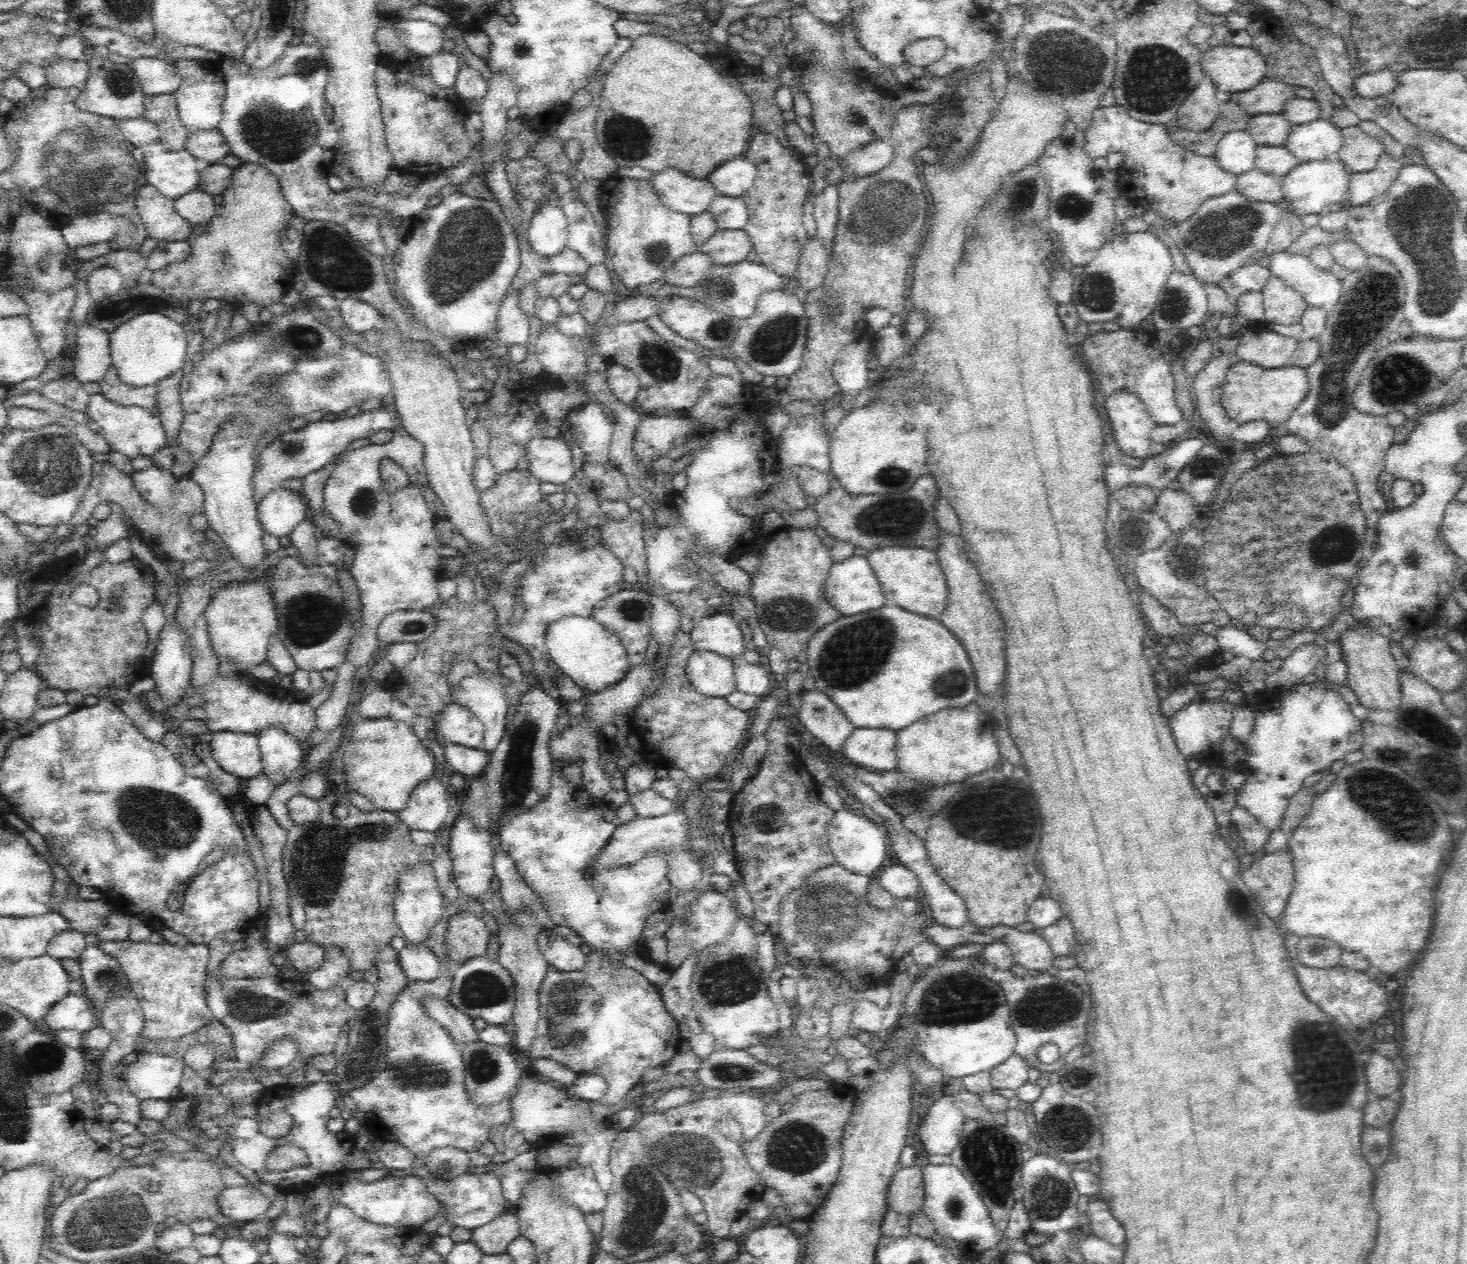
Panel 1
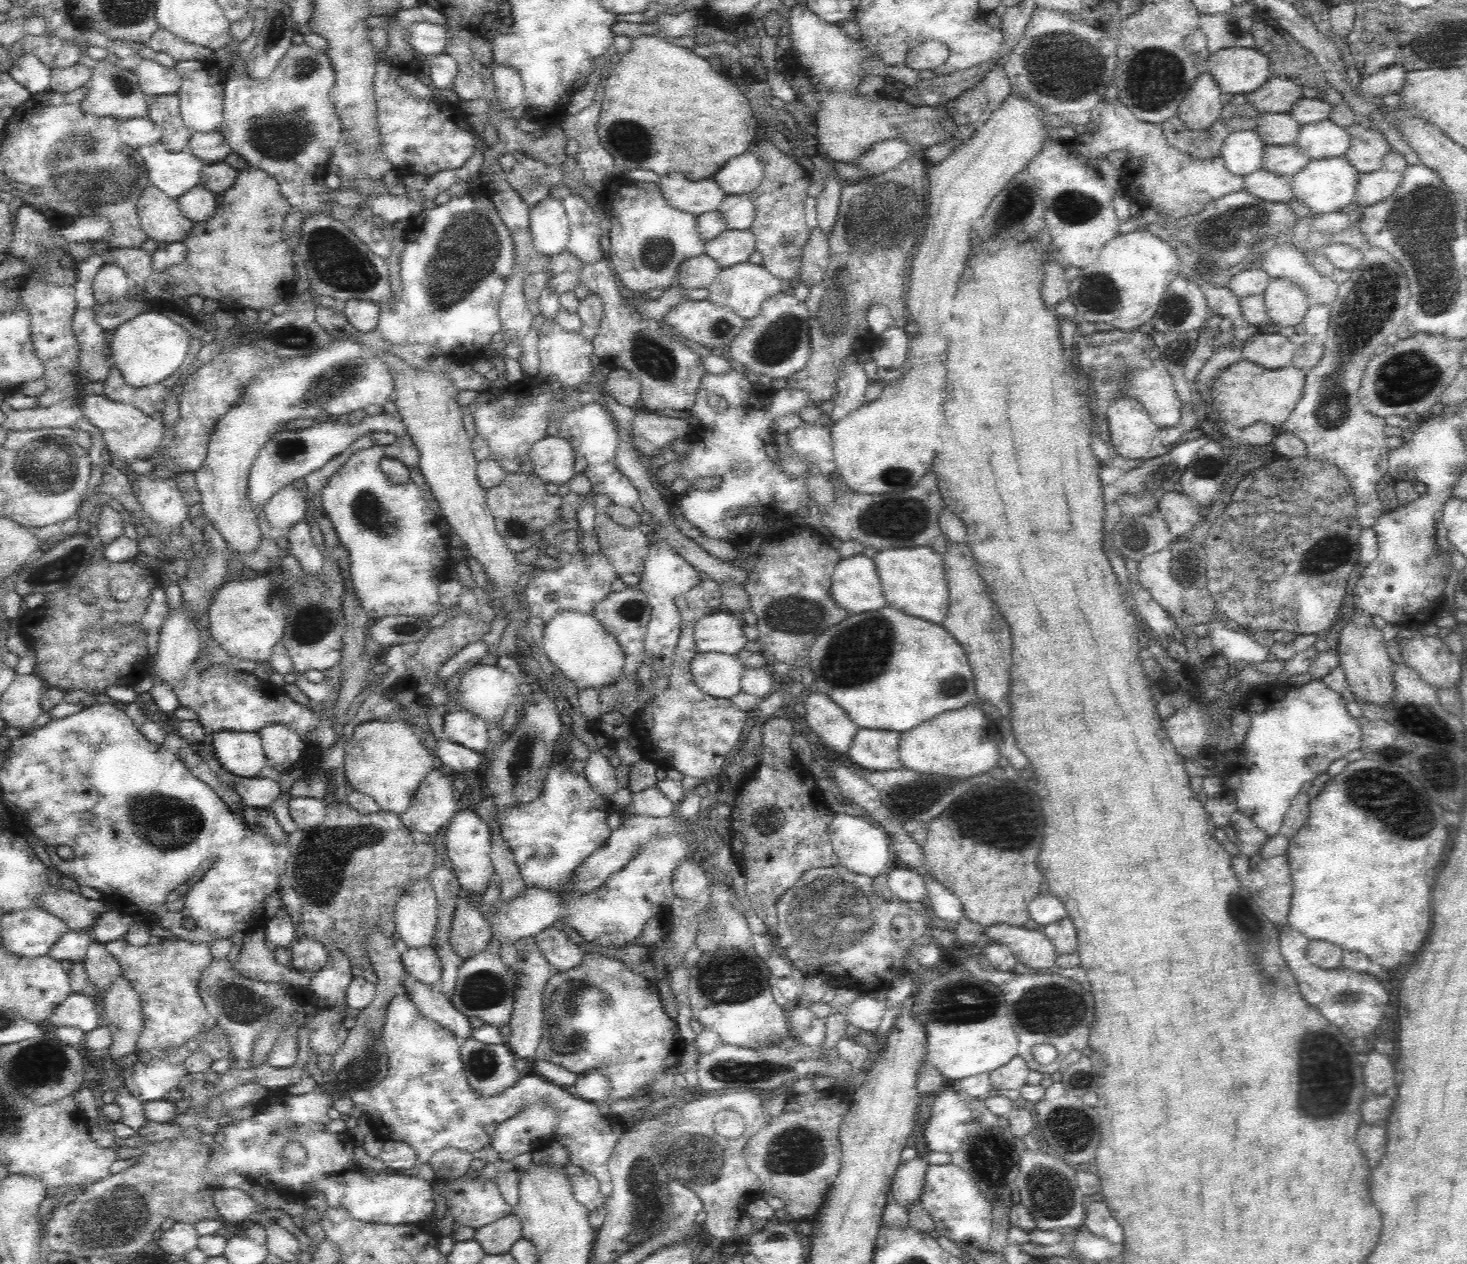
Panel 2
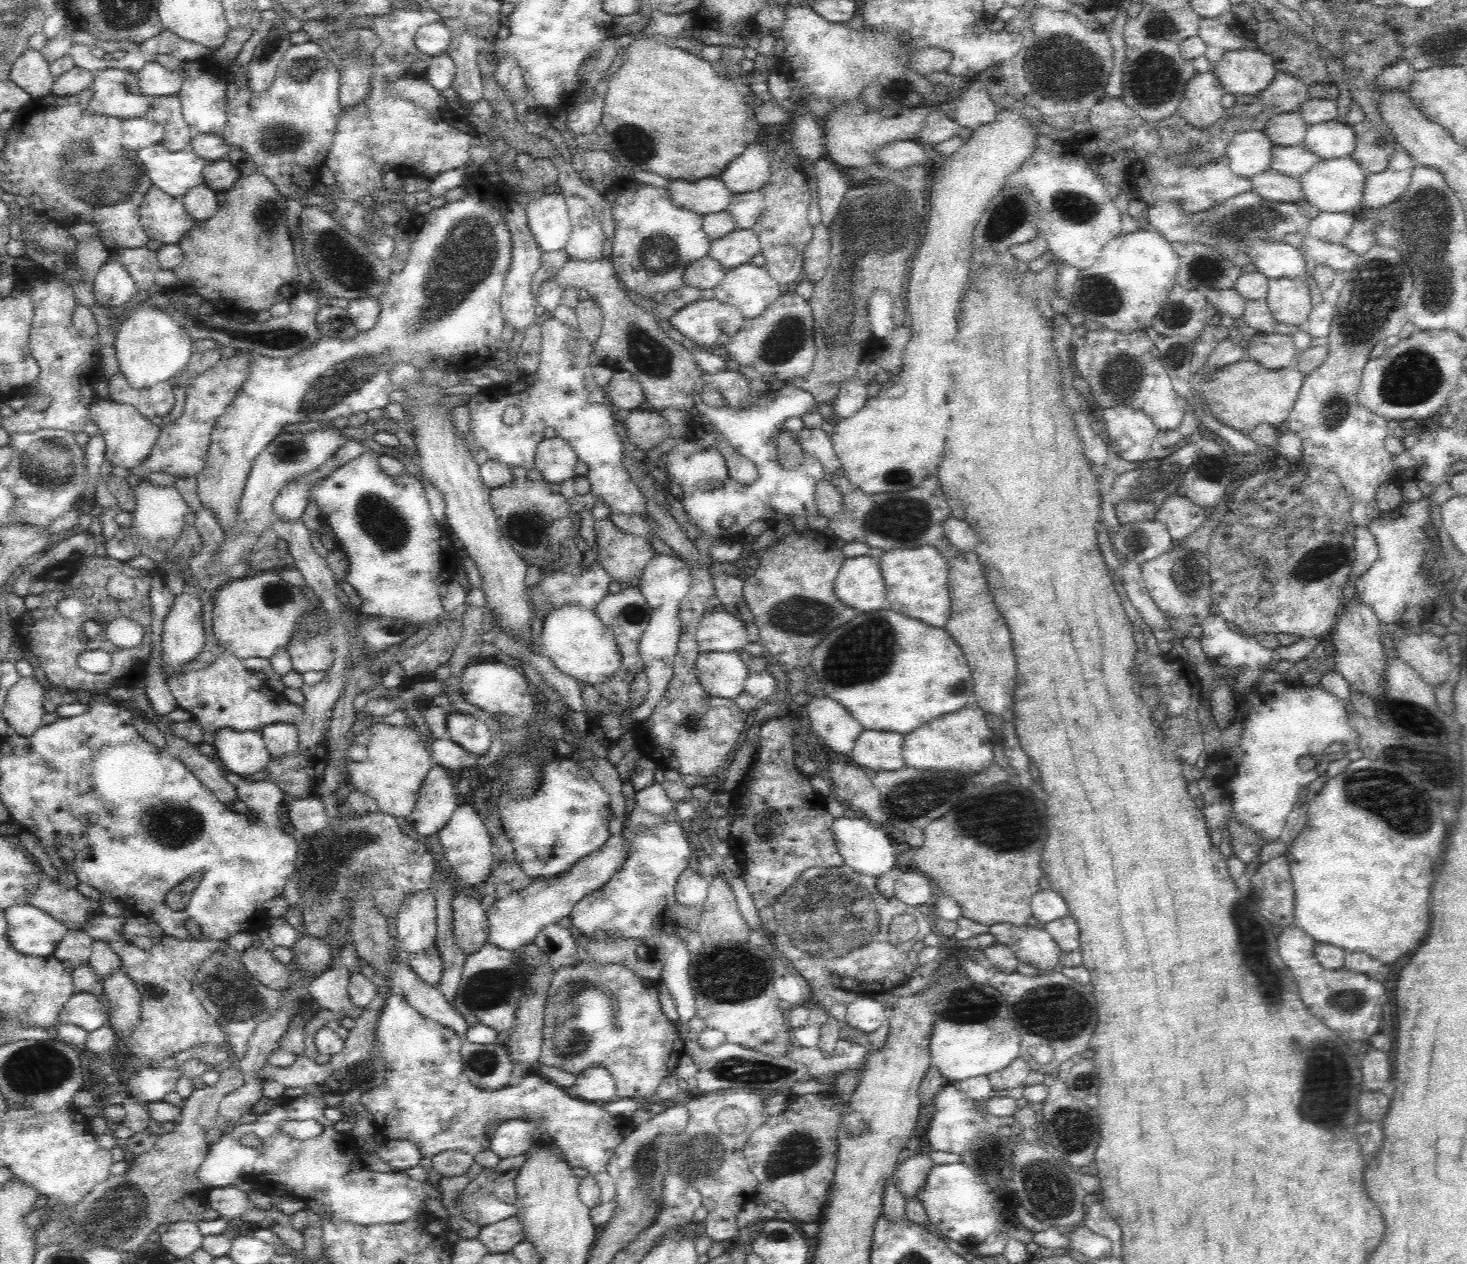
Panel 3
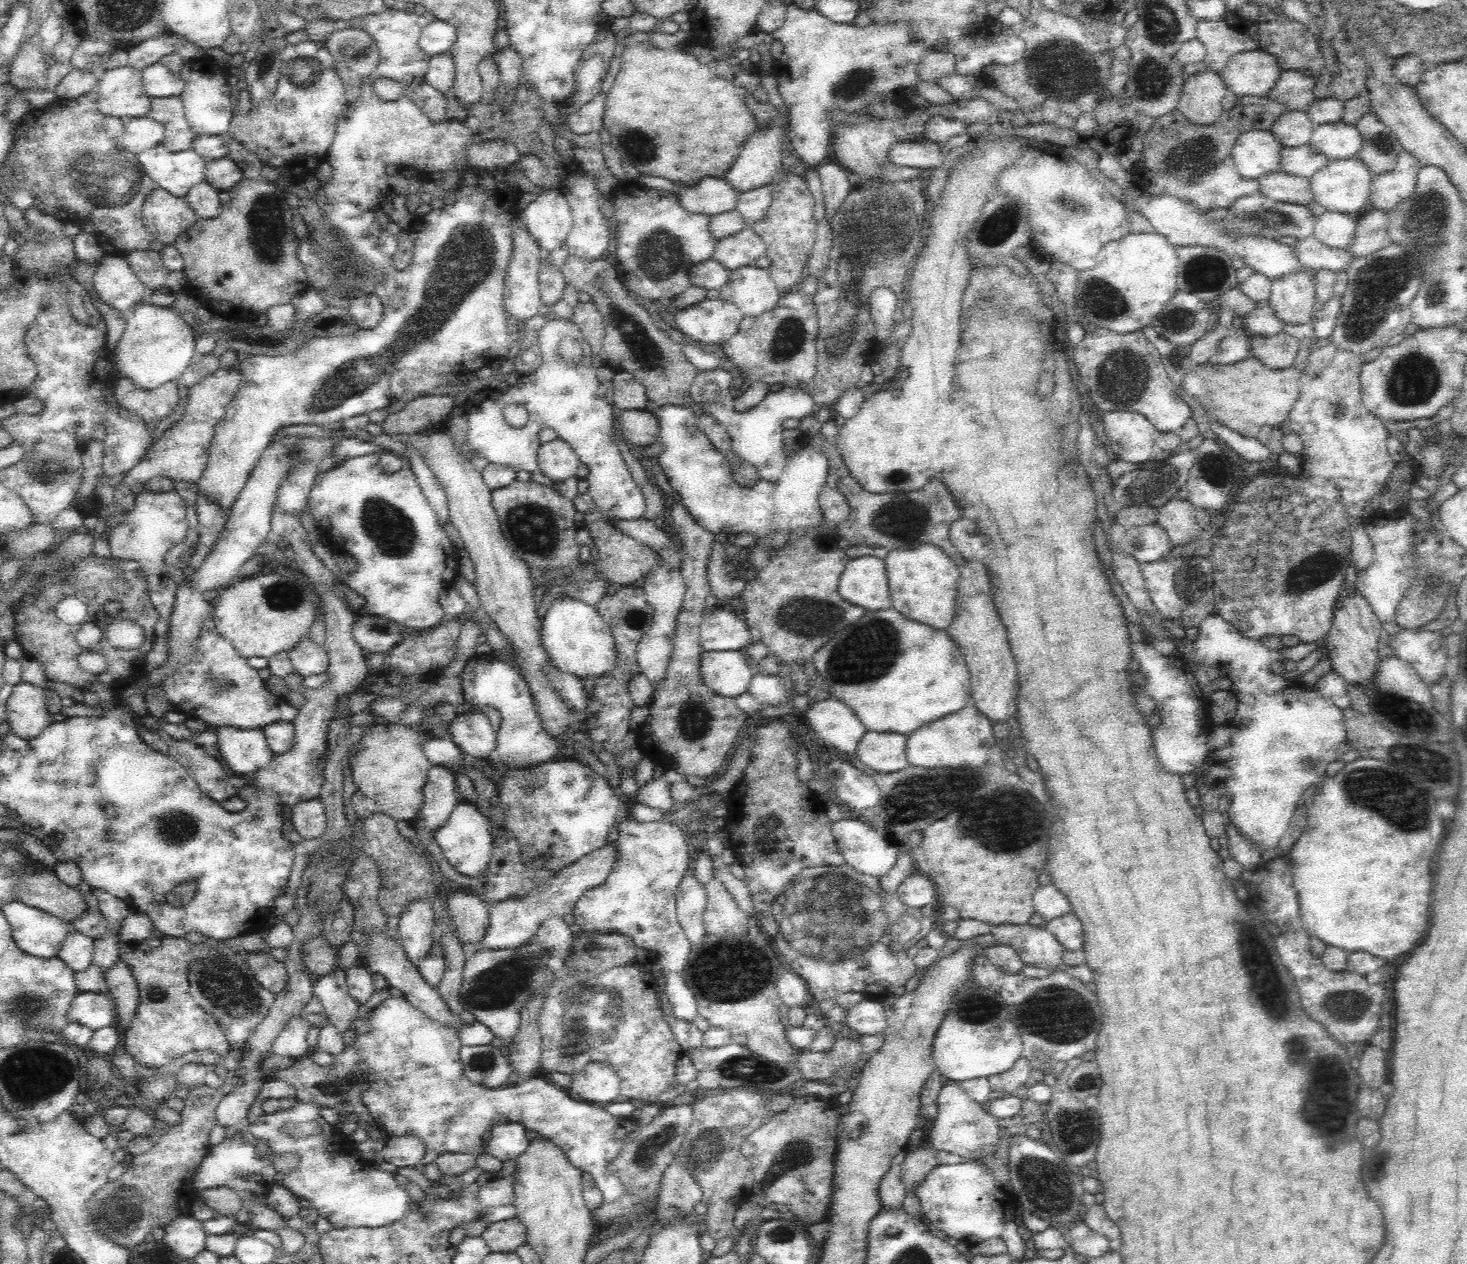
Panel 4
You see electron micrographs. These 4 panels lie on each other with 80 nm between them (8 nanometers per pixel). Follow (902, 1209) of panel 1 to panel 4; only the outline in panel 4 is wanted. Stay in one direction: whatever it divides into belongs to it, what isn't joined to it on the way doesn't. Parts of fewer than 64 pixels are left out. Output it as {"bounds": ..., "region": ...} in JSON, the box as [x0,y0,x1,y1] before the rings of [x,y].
{"bounds":[900,1147,939,1189],"region":[[[932,1147],[918,1148],[908,1151],[900,1165],[900,1179],[906,1189],[912,1189],[928,1176],[928,1173],[939,1165],[936,1159],[937,1150]]]}

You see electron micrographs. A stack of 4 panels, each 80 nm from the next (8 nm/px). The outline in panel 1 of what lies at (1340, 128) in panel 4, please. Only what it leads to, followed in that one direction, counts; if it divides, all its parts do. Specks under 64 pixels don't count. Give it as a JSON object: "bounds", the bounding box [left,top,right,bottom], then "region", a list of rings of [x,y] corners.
{"bounds":[1285,117,1343,162],"region":[[[1320,117],[1308,124],[1290,128],[1285,148],[1300,162],[1324,161],[1333,158],[1343,148],[1343,137],[1334,123]]]}

